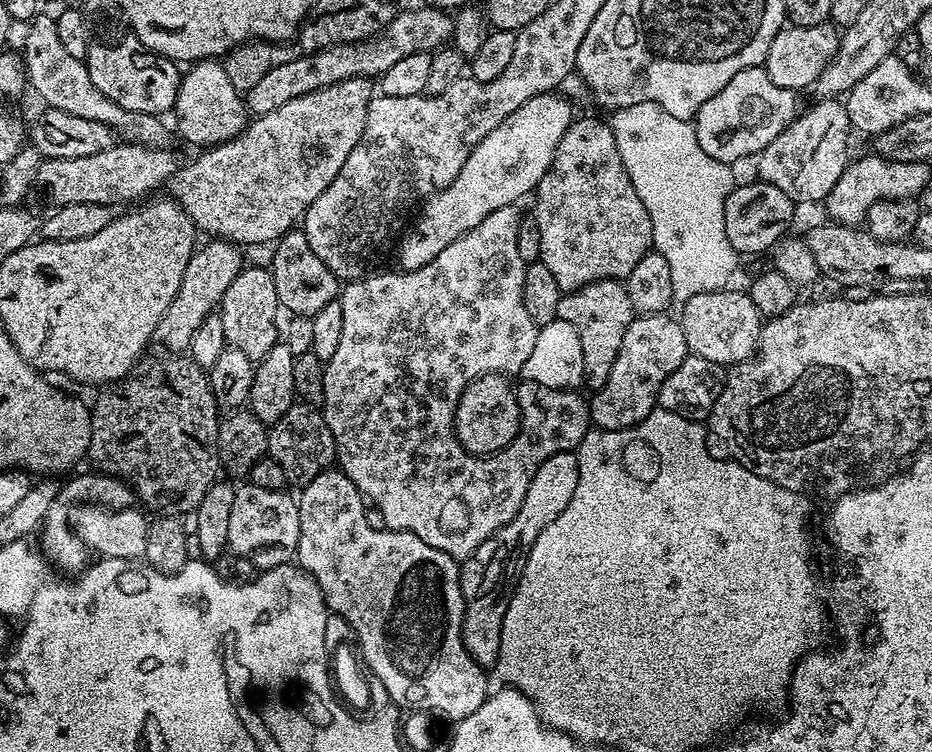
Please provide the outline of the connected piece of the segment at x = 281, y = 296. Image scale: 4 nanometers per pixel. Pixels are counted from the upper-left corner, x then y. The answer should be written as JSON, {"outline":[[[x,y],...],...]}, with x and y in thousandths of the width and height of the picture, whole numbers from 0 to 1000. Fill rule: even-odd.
{"outline":[[[314,306],[295,320],[292,335],[290,360],[294,370],[294,386],[298,386],[298,402],[306,416],[313,420],[339,420],[345,407],[362,398],[366,387],[366,374],[361,366],[333,332],[333,322],[328,322],[325,306]],[[296,330],[296,331],[295,331]]]}

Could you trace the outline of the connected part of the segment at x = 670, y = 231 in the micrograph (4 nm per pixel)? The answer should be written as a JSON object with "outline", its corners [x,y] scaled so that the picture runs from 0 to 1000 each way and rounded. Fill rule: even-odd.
{"outline":[[[685,136],[685,141],[662,144],[656,150],[656,154],[657,177],[659,178],[659,189],[663,189],[663,205],[667,205],[667,221],[672,221],[672,231],[676,231],[676,242],[680,242],[680,253],[685,253],[685,263],[689,263],[689,274],[693,274],[693,285],[697,285],[700,322],[703,334],[708,335],[710,343],[715,343],[715,348],[719,352],[719,375],[723,380],[722,400],[733,402],[747,391],[780,384],[783,378],[781,371],[789,364],[790,346],[792,347],[792,336],[788,332],[788,327],[783,327],[783,316],[779,316],[779,290],[777,289],[779,263],[788,249],[786,225],[782,219],[762,210],[762,205],[758,205],[758,199],[753,199],[753,194],[749,194],[746,169],[739,161],[729,160],[722,149],[717,149],[702,136]]]}

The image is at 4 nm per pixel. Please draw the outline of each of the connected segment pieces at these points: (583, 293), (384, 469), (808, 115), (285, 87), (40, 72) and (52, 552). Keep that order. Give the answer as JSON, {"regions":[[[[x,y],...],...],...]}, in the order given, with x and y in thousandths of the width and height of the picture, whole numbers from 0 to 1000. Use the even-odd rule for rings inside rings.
{"regions":[[[[643,372],[615,388],[604,390],[599,402],[597,423],[612,428],[623,449],[630,515],[633,513],[635,519],[645,516],[650,503],[655,503],[655,489],[667,465],[667,444],[672,444],[672,434],[676,434],[680,423],[673,382],[663,372]]],[[[553,271],[547,274],[539,274],[539,279],[530,279],[530,285],[521,285],[521,290],[517,290],[517,295],[513,295],[513,301],[509,301],[506,306],[500,311],[496,311],[487,322],[483,322],[483,327],[479,327],[479,332],[474,332],[474,338],[470,338],[470,343],[466,343],[461,348],[457,348],[457,354],[448,354],[448,359],[424,359],[425,362],[408,362],[405,367],[392,364],[385,372],[376,372],[368,379],[367,387],[364,390],[363,398],[367,407],[367,449],[363,453],[363,465],[358,465],[358,476],[354,476],[348,485],[348,535],[345,547],[350,566],[354,566],[354,577],[358,577],[358,588],[361,589],[361,610],[363,613],[364,626],[370,628],[376,636],[376,641],[380,641],[380,646],[391,661],[392,666],[397,668],[398,674],[408,682],[412,690],[413,703],[423,707],[439,707],[448,715],[453,715],[453,721],[457,721],[457,726],[466,726],[466,731],[474,731],[479,737],[483,737],[483,742],[487,742],[490,747],[497,747],[505,742],[509,731],[513,731],[513,726],[517,726],[517,721],[521,721],[521,715],[529,713],[534,705],[539,705],[539,699],[543,699],[543,694],[547,694],[552,689],[552,684],[556,684],[556,678],[560,678],[560,662],[564,662],[564,652],[569,652],[569,641],[573,637],[573,625],[577,625],[577,620],[582,620],[582,614],[586,614],[586,609],[590,609],[590,604],[599,604],[600,601],[612,601],[622,594],[624,582],[633,573],[633,560],[631,556],[631,532],[622,528],[621,520],[605,520],[603,517],[580,516],[574,509],[568,509],[564,516],[557,517],[558,549],[558,574],[550,584],[549,590],[542,593],[536,601],[532,601],[523,606],[509,606],[501,601],[500,597],[492,590],[489,581],[486,564],[488,561],[488,545],[496,529],[497,520],[500,519],[506,505],[513,504],[517,499],[524,496],[554,497],[557,496],[558,488],[569,476],[570,467],[573,464],[575,443],[577,432],[569,428],[569,416],[564,414],[564,407],[560,402],[560,370],[562,368],[562,358],[564,352],[560,348],[560,343],[556,339],[556,301],[560,291],[559,278]]],[[[880,130],[874,136],[872,144],[864,142],[852,164],[843,168],[826,194],[813,203],[814,238],[826,247],[835,247],[835,253],[851,269],[858,270],[859,266],[863,271],[870,266],[887,267],[891,253],[895,253],[895,242],[903,237],[912,217],[910,176],[914,164],[909,142],[897,130]]],[[[452,8],[443,16],[426,15],[422,27],[403,48],[378,57],[361,57],[334,72],[319,72],[306,85],[293,84],[291,93],[264,124],[264,142],[271,156],[284,154],[307,141],[314,130],[324,130],[324,125],[358,114],[378,101],[407,104],[430,77],[454,69],[464,72],[477,63],[485,52],[485,28],[486,23],[475,11]]],[[[40,20],[39,25],[29,33],[30,44],[26,48],[26,69],[24,68],[29,110],[48,133],[47,138],[53,145],[70,148],[73,153],[112,164],[121,177],[133,180],[130,182],[134,188],[157,191],[161,197],[179,193],[180,176],[172,166],[173,161],[168,156],[131,146],[127,136],[118,136],[118,130],[114,130],[114,125],[109,125],[109,120],[105,120],[105,114],[97,109],[93,84],[79,77],[67,63],[59,25],[55,20],[47,20]]],[[[99,628],[82,633],[73,641],[71,638],[65,645],[65,652],[60,664],[61,670],[53,678],[52,688],[49,688],[41,707],[41,714],[43,713],[43,718],[41,717],[42,727],[53,746],[69,763],[89,761],[97,745],[97,733],[93,725],[86,718],[84,710],[74,697],[74,677],[70,673],[105,670],[113,672],[119,677],[130,677],[147,669],[146,656],[143,654],[139,644],[115,629]],[[68,670],[71,670],[69,676]]]]}

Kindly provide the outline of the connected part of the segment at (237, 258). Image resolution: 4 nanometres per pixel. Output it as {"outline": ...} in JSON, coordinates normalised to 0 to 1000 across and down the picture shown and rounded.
{"outline":[[[227,316],[224,324],[216,323],[207,335],[204,348],[200,348],[200,364],[195,364],[195,380],[191,380],[191,391],[187,391],[187,402],[174,418],[174,428],[170,428],[166,451],[173,452],[185,471],[193,471],[202,464],[212,434],[217,434],[223,419],[231,416],[236,408],[238,391],[242,391],[242,380],[263,355],[264,346],[256,328],[248,319]]]}

